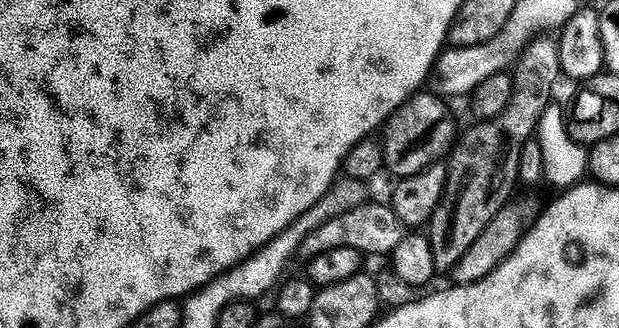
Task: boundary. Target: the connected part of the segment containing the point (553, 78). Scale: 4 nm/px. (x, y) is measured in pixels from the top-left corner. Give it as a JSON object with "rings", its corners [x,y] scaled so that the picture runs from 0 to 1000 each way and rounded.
{"rings":[[[868,113],[840,155],[838,186],[834,189],[827,226],[827,305],[822,335],[803,357],[824,402],[817,421],[821,445],[850,451],[861,430],[863,412],[872,393],[872,369],[882,329],[893,320],[892,271],[906,238],[905,134],[897,113]]]}

